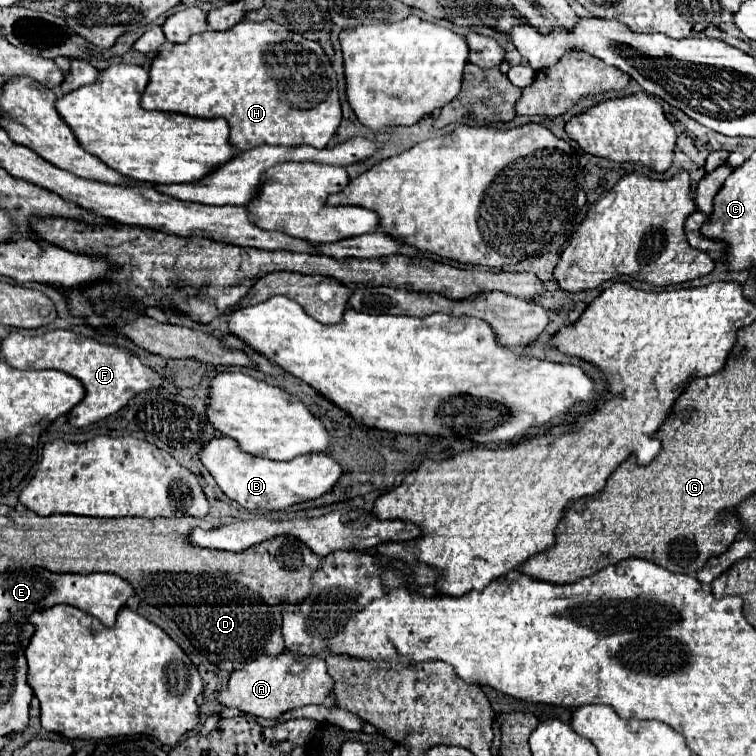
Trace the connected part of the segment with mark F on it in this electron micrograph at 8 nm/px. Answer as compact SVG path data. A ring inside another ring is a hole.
M47 330L37 336L23 336L21 332L11 332L3 344L3 358L9 366L19 370L37 370L37 368L55 368L79 378L87 390L85 398L69 412L69 422L73 426L87 426L99 422L115 412L119 412L135 394L157 388L163 384L163 376L145 366L133 352L103 344L93 338L75 334L71 330Z

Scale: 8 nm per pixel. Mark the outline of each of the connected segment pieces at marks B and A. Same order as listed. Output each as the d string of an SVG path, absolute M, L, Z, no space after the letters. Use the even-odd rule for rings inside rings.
M213 438L199 454L203 466L211 472L219 488L237 504L249 510L285 510L293 504L321 498L343 476L343 468L327 454L307 454L289 462L275 462L239 450L233 438Z
M283 652L279 656L259 656L257 660L249 662L243 670L233 670L229 684L217 700L229 708L239 708L247 714L259 716L259 718L275 718L287 710L317 704L333 708L337 706L335 692L333 692L333 678L327 674L327 664L323 656L301 656ZM301 662L305 668L301 674L289 672L293 664Z

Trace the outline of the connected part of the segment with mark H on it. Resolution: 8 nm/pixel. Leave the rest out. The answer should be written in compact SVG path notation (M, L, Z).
M241 20L239 24L235 24L233 28L225 30L225 32L201 32L201 34L193 34L189 38L189 42L185 44L175 44L173 50L165 52L157 52L153 64L151 64L151 78L149 78L149 86L141 96L141 104L145 110L161 110L161 112L179 112L179 114L187 114L187 116L197 116L197 118L225 118L231 126L231 144L237 146L237 150L249 150L261 144L279 144L279 146L299 146L299 144L309 144L313 148L325 148L329 144L329 140L333 138L333 134L337 132L337 126L341 122L341 100L339 100L339 90L337 90L337 74L327 58L327 54L323 52L323 48L317 42L311 42L307 38L303 38L301 34L295 34L291 30L285 30L285 26L277 26L275 22L251 22L251 20Z

